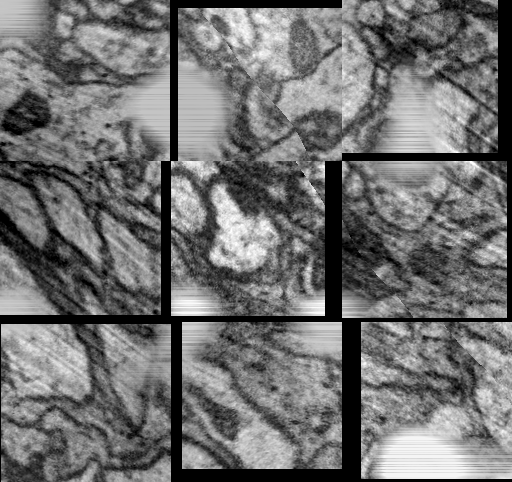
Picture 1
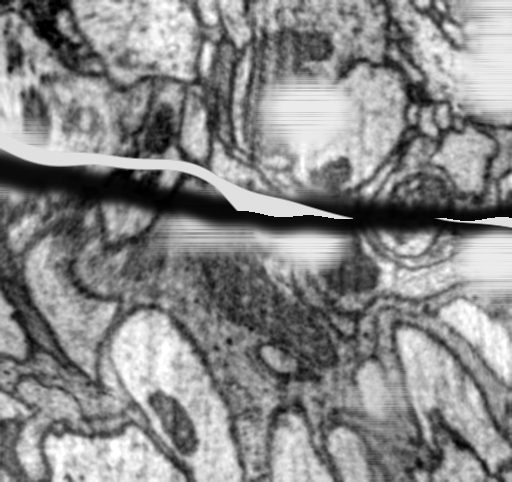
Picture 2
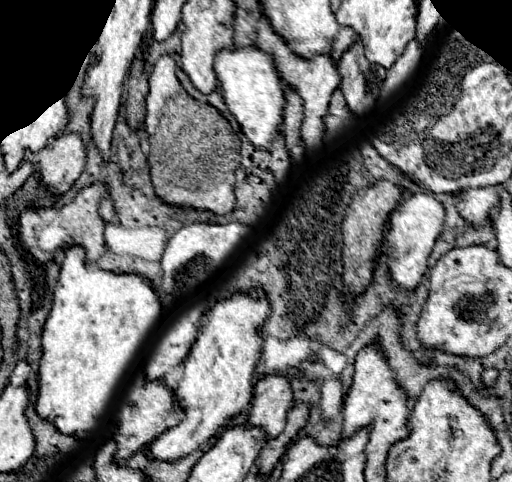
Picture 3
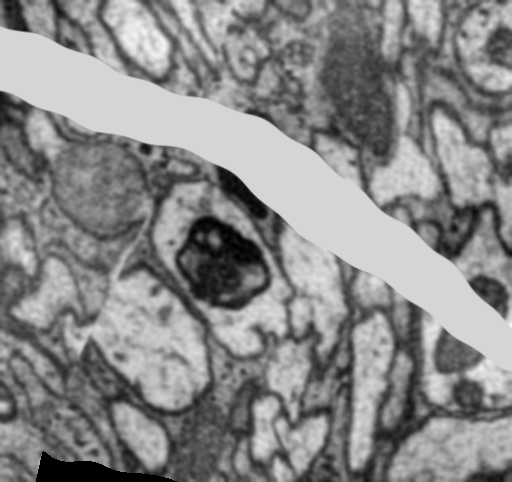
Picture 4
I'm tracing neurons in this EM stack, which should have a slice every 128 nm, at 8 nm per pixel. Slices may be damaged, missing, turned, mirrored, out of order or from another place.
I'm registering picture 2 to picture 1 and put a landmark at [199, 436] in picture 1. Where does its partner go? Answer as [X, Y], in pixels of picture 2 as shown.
[162, 451]

